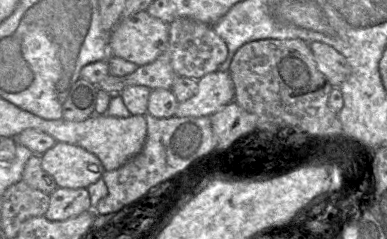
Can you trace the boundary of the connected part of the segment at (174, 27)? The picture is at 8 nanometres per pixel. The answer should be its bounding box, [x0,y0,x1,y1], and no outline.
[167,17,228,81]

